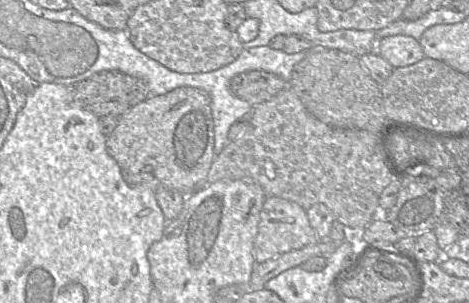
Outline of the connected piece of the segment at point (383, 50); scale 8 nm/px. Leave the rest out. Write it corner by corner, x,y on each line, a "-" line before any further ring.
395,35
375,42
375,52
392,67
401,68
416,64
426,56
420,42
411,36

